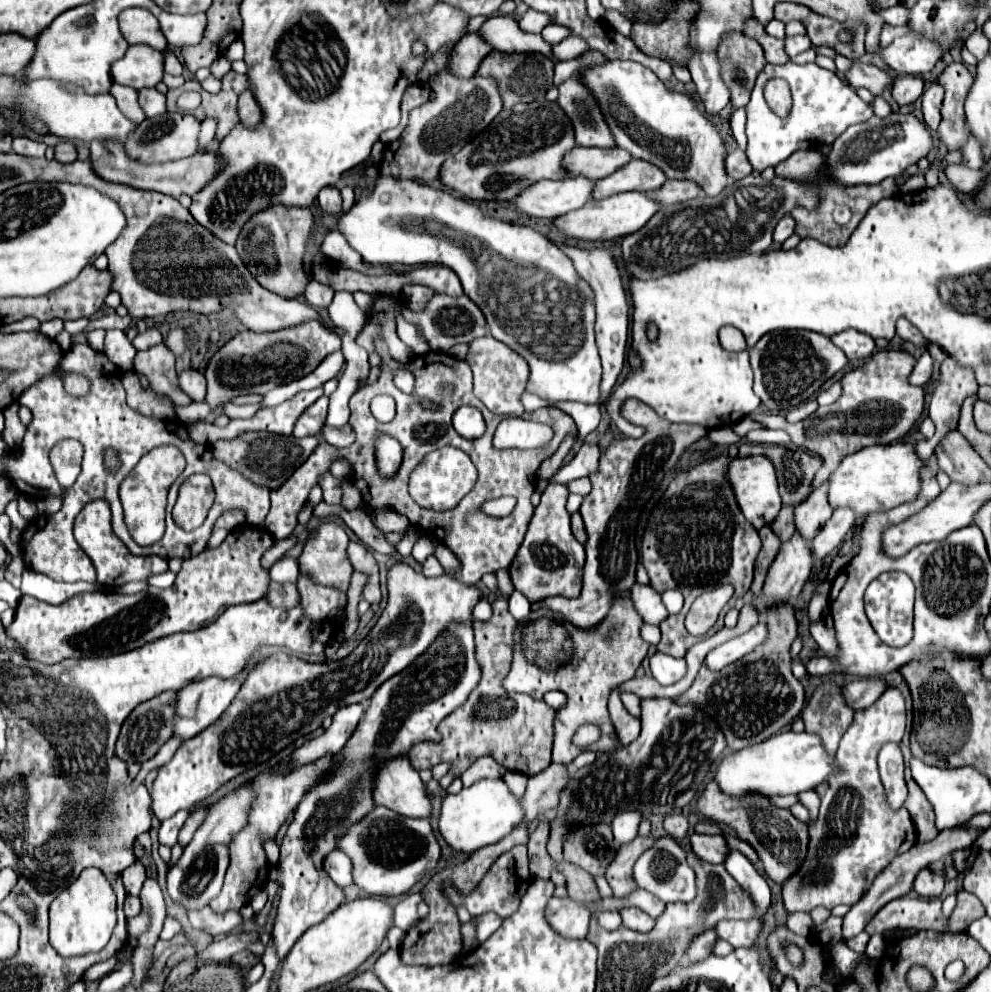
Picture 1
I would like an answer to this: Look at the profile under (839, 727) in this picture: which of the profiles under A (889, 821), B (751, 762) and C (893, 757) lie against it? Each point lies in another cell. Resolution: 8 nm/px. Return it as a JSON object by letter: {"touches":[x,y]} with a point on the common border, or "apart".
{"A":{"touches":[844,732]},"B":{"touches":[820,741]},"C":"apart"}

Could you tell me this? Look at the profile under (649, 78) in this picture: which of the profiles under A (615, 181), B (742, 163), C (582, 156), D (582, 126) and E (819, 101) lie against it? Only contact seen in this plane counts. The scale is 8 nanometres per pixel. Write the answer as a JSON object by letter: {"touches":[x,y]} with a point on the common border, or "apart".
{"A":{"touches":[653,164]},"B":{"touches":[724,167]},"C":{"touches":[625,150]},"D":{"touches":[600,107]},"E":"apart"}

